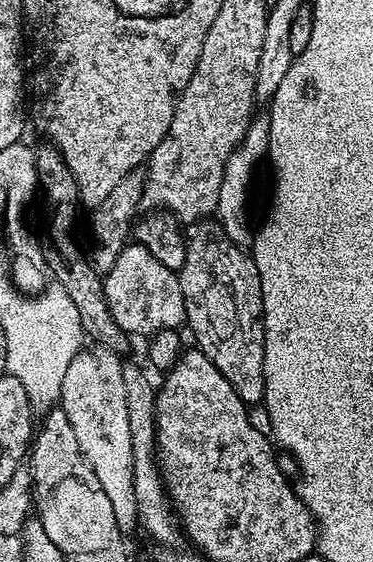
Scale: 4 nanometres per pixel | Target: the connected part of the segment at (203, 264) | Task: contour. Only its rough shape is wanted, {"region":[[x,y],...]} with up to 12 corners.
{"region":[[218,220],[177,271],[197,347],[248,407],[265,395],[261,279]]}

